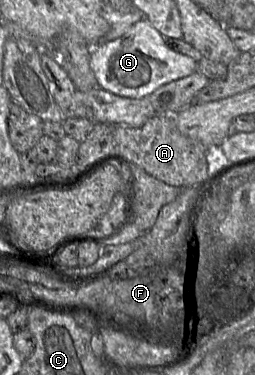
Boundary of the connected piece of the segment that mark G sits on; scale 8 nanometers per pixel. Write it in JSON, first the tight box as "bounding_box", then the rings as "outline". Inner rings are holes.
{"bounding_box":[90,19,198,99],"outline":[[[146,19],[135,23],[124,35],[92,47],[90,67],[100,88],[121,97],[141,99],[159,87],[197,71],[198,61],[171,49],[166,38]]]}

